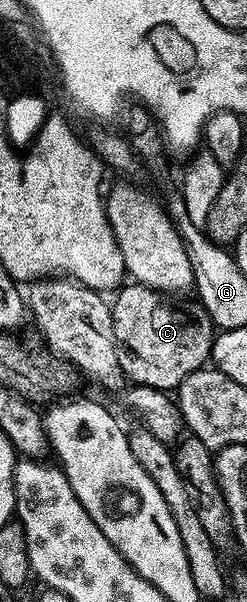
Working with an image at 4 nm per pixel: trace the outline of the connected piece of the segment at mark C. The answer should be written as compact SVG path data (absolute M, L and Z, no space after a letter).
M137 285L137 297L121 297L115 301L113 309L113 326L117 340L117 354L122 374L135 385L150 385L162 391L176 390L177 386L197 369L202 368L210 360L215 326L200 303L193 305L172 305L170 298L164 293L156 293L145 285Z

